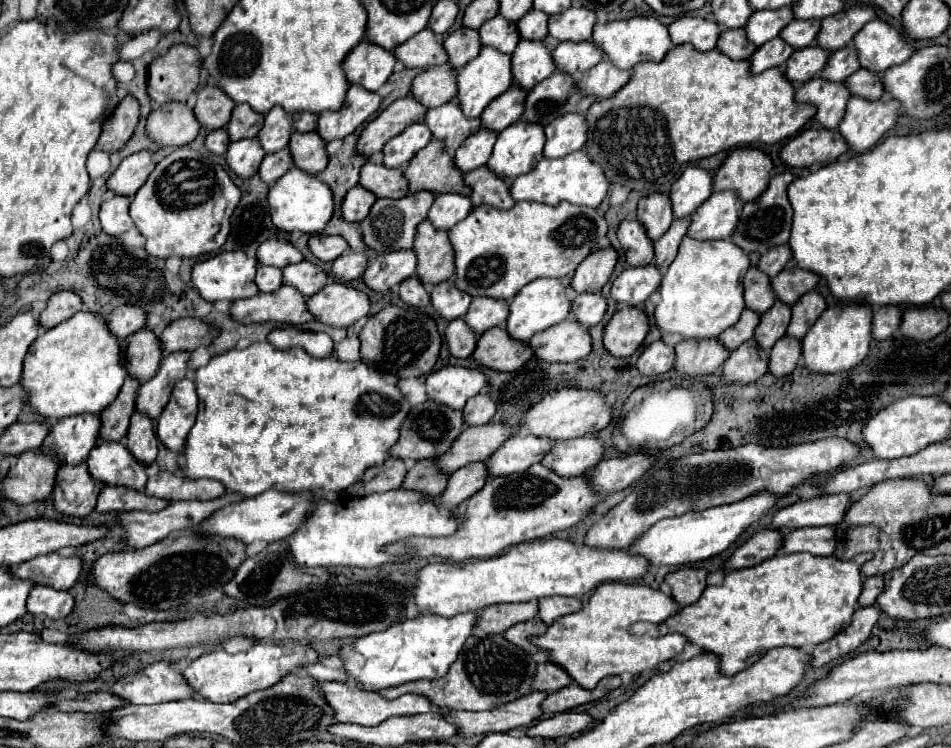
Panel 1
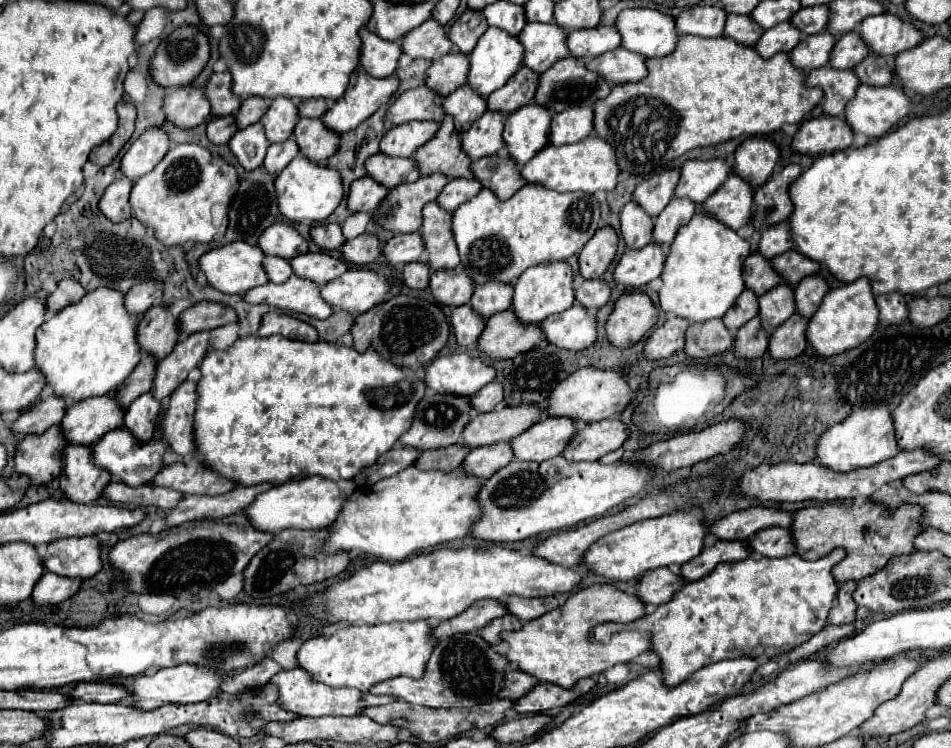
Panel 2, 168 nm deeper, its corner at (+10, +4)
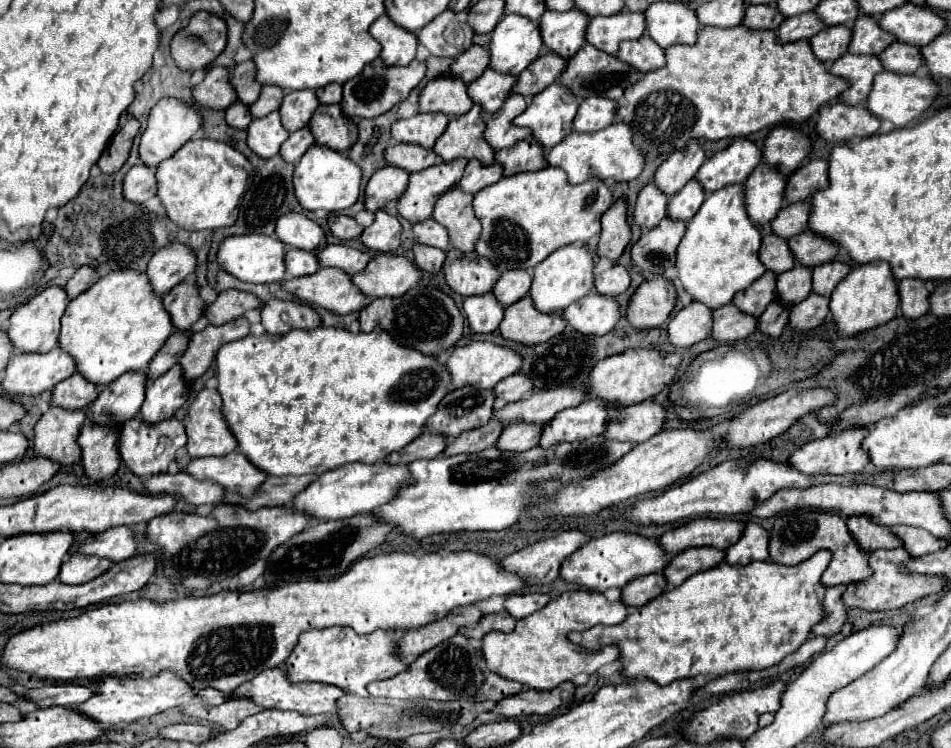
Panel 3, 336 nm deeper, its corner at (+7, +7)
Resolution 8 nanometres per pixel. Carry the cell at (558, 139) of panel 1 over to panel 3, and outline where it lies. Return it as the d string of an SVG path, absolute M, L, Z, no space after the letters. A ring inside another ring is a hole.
M587 97L575 115L573 127L575 131L599 131L609 127L615 121L617 101L609 101L607 97Z

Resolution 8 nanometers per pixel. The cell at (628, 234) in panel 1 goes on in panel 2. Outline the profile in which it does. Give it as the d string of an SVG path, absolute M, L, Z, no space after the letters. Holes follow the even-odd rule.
M628 202L622 208L620 232L622 232L626 248L638 250L638 248L650 244L652 242L652 228L654 228L652 218L636 202Z

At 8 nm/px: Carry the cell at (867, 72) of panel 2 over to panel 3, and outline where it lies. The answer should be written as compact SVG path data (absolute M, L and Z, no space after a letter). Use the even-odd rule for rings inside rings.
M895 41L893 45L889 45L879 55L879 59L887 71L895 71L895 73L903 73L903 75L911 75L923 65L923 57L921 57L919 49L913 45L901 43L901 41Z

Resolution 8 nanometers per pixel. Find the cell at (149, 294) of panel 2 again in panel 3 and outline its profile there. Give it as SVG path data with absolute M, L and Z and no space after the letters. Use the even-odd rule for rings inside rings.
M173 243L153 253L147 265L147 275L155 293L161 295L169 293L177 283L193 275L195 267L197 267L197 257L193 249L189 249L189 245Z

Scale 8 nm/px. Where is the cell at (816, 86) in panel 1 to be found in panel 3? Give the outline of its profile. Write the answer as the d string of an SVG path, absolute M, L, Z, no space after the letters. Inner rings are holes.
M845 53L829 67L829 71L833 75L845 77L851 83L851 87L845 91L843 101L847 105L863 105L871 91L873 77L881 73L883 69L881 69L881 61L877 55Z

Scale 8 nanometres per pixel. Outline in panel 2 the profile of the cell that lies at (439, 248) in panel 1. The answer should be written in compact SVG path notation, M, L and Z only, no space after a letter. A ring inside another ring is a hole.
M436 202L426 204L422 214L424 220L420 226L420 236L428 252L428 266L432 270L456 268L460 264L460 256L450 230L452 214L442 210Z

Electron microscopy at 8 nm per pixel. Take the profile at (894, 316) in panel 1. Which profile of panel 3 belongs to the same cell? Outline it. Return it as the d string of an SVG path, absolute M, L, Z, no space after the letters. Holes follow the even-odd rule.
M921 279L899 281L899 297L899 309L907 319L917 319L929 311L929 289Z

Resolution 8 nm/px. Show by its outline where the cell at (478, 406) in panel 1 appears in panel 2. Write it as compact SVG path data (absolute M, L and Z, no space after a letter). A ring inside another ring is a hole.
M490 382L482 390L478 390L474 396L470 396L470 406L476 412L492 412L502 404L502 400L504 400L502 386L498 382Z

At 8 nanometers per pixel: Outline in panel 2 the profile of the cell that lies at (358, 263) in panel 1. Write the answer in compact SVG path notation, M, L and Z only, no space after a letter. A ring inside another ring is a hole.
M362 234L354 240L348 240L342 248L342 258L354 266L366 266L380 256L380 242L376 236Z

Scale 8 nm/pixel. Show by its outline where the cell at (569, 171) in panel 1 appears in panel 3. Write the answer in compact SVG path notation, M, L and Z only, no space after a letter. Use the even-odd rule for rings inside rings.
M617 121L607 129L597 133L577 133L573 131L559 145L555 145L547 153L547 161L553 167L561 167L569 175L569 183L577 185L589 179L591 175L601 177L603 181L631 181L643 173L645 153L633 145L633 129L629 125Z

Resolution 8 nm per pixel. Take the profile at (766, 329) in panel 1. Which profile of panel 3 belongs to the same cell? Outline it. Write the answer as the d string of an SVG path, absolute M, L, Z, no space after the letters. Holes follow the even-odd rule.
M795 265L793 269L781 273L777 277L777 297L785 305L797 305L811 293L813 271L803 265Z

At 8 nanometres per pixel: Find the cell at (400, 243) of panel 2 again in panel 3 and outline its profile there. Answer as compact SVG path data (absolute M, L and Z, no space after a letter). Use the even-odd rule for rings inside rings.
M433 217L417 223L413 227L415 233L415 241L417 243L425 243L425 245L433 245L439 249L449 249L449 231L445 227L441 227Z

